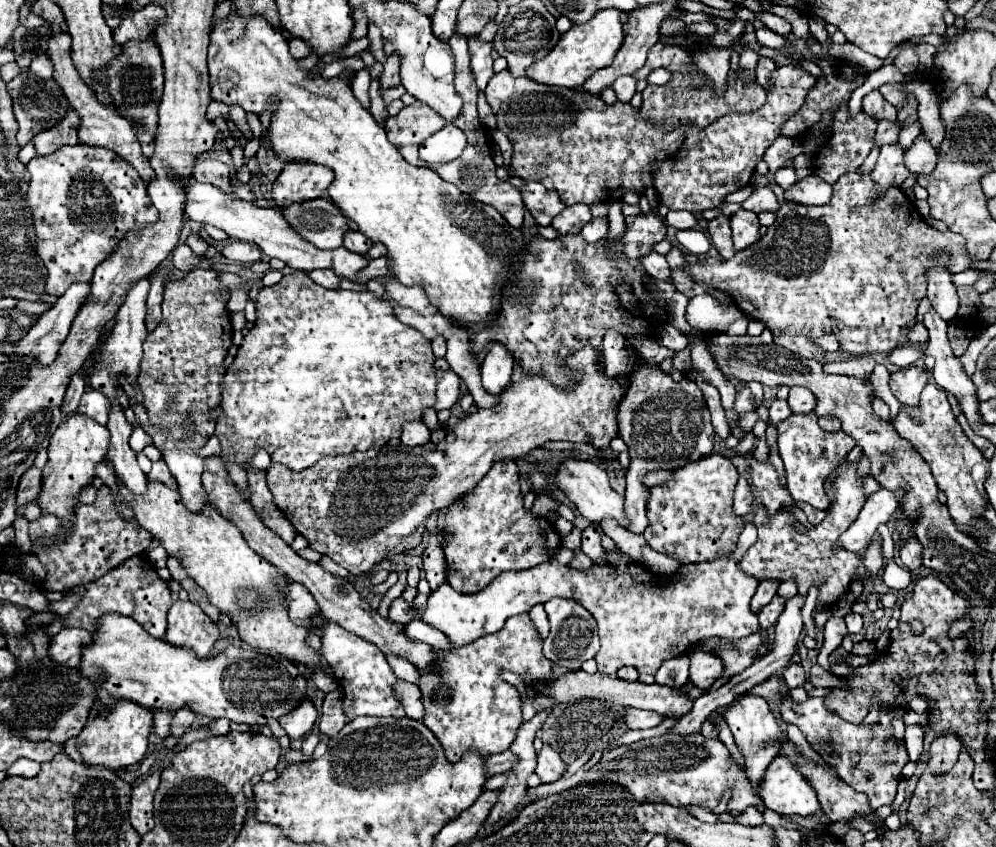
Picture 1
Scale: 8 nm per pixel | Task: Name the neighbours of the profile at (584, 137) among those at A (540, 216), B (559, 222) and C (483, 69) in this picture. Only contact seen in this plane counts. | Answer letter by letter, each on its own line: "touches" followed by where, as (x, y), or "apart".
A: touches (548, 188)
B: touches (576, 203)
C: touches (488, 81)

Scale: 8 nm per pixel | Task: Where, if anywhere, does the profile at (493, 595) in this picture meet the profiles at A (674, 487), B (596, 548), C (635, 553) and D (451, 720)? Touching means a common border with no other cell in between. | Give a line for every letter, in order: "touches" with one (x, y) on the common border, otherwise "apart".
A: touches (720, 553)
B: touches (603, 560)
C: touches (631, 558)
D: touches (490, 633)

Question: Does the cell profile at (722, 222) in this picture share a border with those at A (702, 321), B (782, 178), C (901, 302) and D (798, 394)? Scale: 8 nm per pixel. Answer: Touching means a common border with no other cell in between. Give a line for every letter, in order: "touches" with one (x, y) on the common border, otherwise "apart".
A: apart
B: apart
C: touches (730, 258)
D: apart

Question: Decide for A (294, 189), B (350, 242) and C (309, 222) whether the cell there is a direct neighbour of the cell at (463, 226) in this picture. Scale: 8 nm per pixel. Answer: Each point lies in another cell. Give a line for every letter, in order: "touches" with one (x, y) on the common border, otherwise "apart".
A: touches (318, 164)
B: touches (366, 236)
C: touches (339, 209)

